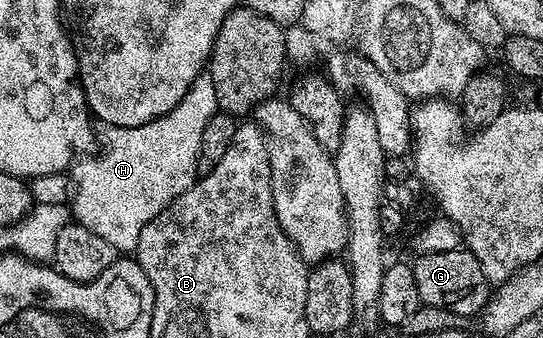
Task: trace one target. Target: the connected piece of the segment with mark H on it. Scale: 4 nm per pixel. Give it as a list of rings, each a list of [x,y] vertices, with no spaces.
[[[209,75],[197,76],[185,100],[166,116],[156,118],[135,128],[110,128],[106,136],[106,149],[102,153],[86,154],[72,168],[72,216],[92,234],[106,239],[119,254],[130,254],[140,242],[140,230],[160,214],[177,196],[184,194],[198,179],[200,134],[208,126],[208,118],[218,113],[216,86],[210,84]]]

